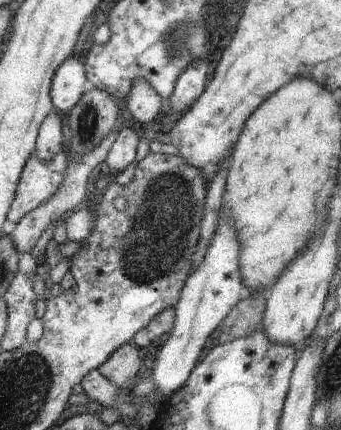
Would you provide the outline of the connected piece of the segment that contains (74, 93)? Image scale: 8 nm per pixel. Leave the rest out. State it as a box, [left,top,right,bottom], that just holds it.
[50,56,88,116]

